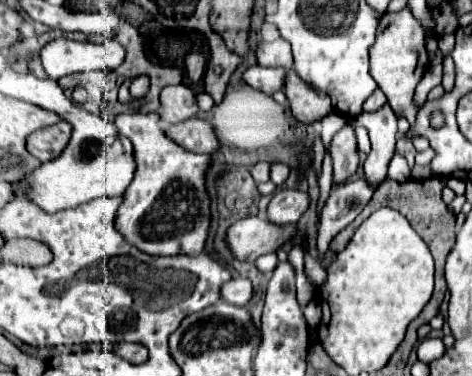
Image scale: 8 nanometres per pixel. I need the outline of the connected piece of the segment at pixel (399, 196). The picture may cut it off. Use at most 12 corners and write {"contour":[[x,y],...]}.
{"contour":[[387,179],[389,199],[431,249],[435,281],[455,243],[445,179]]}

